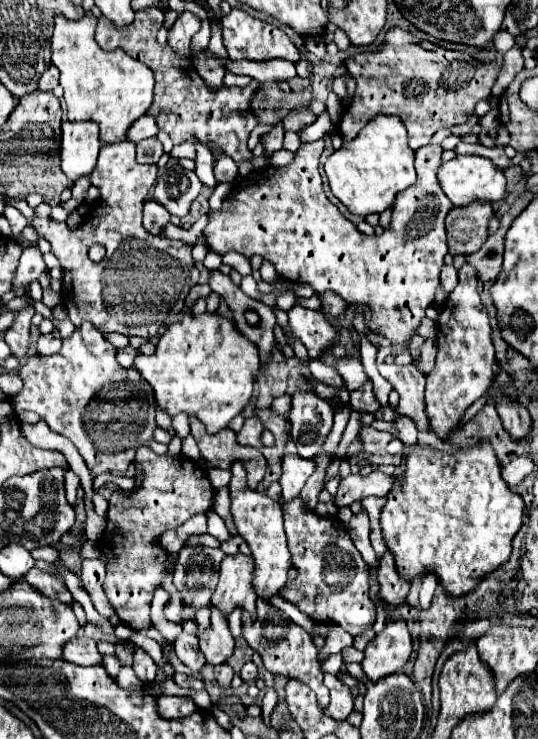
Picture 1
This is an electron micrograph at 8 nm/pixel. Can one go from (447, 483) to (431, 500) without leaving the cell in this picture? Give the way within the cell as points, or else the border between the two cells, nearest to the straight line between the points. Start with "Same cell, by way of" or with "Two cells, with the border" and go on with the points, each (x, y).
Same cell, by way of (435, 489)

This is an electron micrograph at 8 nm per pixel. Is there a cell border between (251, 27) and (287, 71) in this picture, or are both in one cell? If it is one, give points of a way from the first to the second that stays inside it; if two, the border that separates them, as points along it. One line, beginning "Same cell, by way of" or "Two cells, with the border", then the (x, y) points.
Two cells, with the border (228, 57), (232, 58), (234, 61), (244, 59), (252, 61), (285, 59), (290, 60), (292, 63), (294, 63)

